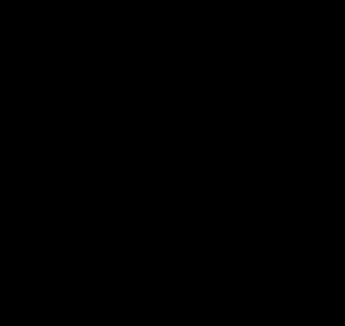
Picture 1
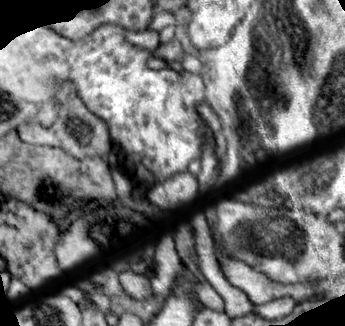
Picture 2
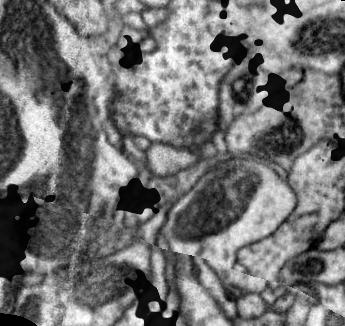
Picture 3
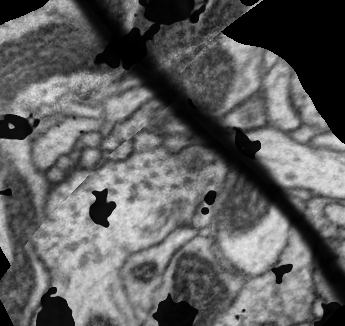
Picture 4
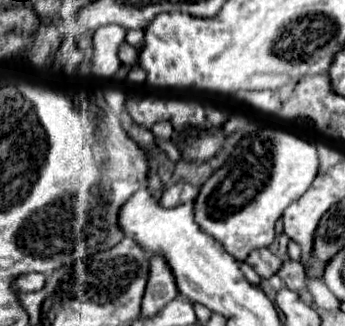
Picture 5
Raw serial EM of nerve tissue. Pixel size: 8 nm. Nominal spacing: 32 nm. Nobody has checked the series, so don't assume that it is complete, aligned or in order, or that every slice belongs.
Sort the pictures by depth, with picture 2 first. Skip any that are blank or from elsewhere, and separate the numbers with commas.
2, 3, 5, 4

